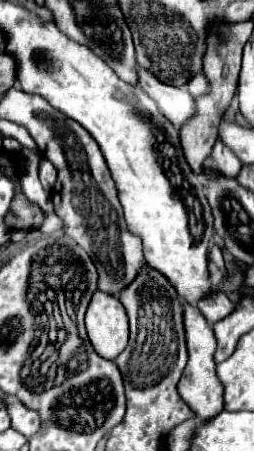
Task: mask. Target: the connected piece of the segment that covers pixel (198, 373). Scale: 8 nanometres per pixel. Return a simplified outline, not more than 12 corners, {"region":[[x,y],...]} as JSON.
{"region":[[185,303],[179,395],[199,423],[223,411],[213,329]]}

